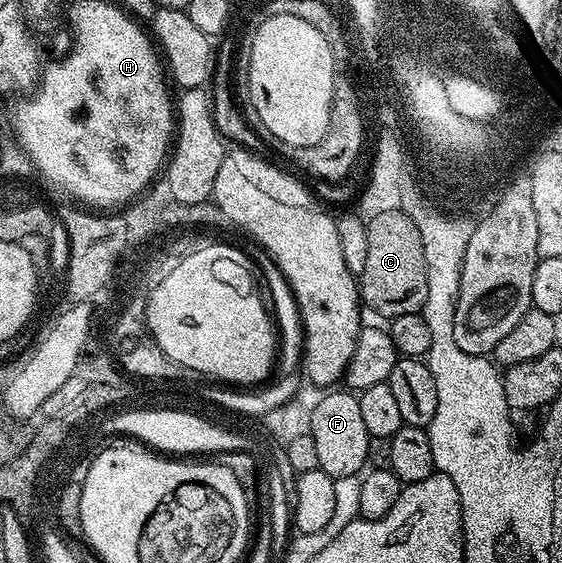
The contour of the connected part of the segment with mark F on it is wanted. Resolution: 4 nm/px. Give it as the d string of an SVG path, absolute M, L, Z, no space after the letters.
M330 389L325 392L320 405L313 410L309 433L316 445L319 468L335 480L358 475L367 466L366 454L370 440L370 434L368 429L364 429L364 420L360 414L358 395L349 389L338 390Z

